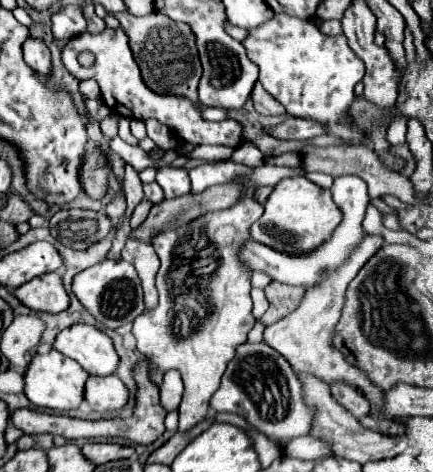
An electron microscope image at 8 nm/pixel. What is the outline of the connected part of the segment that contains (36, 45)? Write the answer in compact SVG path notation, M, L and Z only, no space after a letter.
M29 36L23 44L23 56L25 62L39 74L49 74L51 72L51 54L49 48L45 46L43 38L33 38Z

